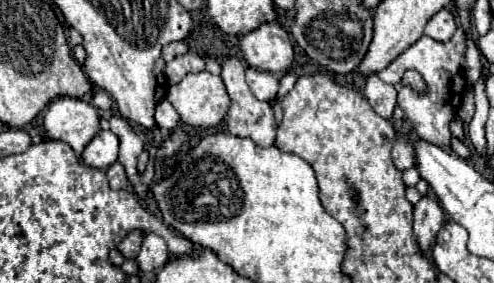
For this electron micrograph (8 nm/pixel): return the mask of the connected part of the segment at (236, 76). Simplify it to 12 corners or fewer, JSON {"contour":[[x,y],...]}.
{"contour":[[231,56],[221,78],[231,98],[227,128],[259,146],[275,144],[275,116]]}

